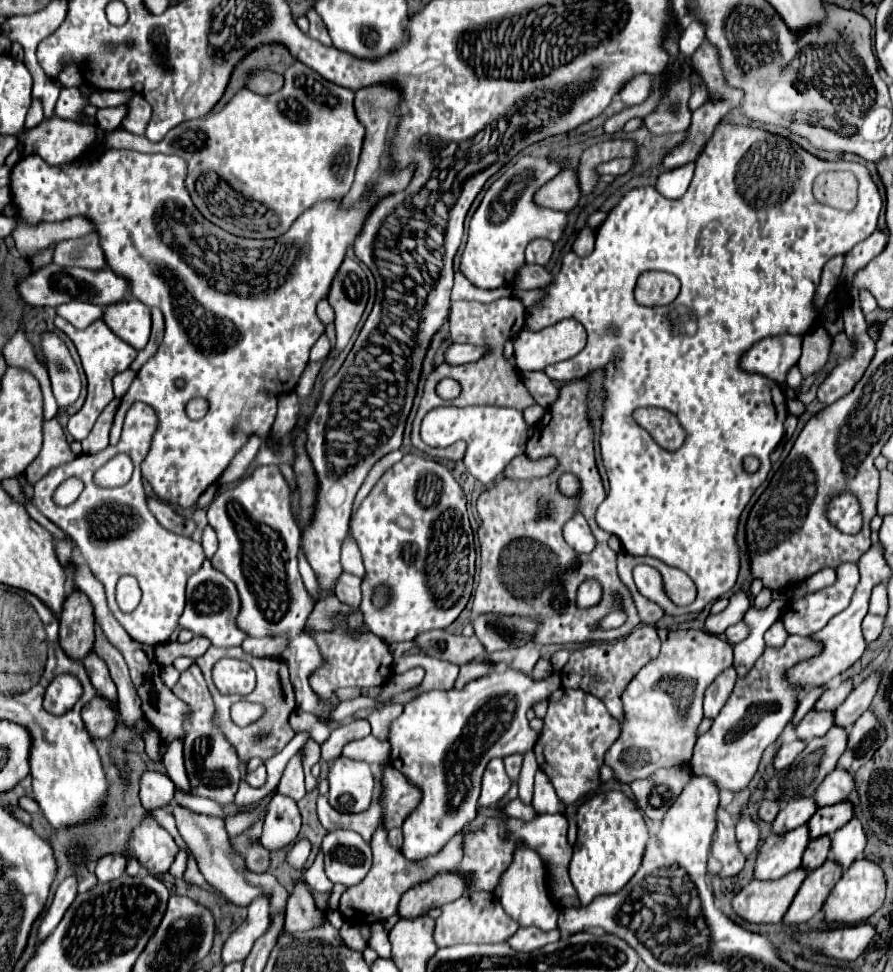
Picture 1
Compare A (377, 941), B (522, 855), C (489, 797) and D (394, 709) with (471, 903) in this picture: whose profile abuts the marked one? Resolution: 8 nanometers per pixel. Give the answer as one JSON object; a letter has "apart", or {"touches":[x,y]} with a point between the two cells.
{"A":"apart","B":{"touches":[505,910]},"C":"apart","D":"apart"}

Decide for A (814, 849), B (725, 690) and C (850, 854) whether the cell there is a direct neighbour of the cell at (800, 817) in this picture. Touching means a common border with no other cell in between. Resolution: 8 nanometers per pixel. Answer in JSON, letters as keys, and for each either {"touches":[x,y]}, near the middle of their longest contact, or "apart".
{"A":"apart","B":"apart","C":"apart"}

